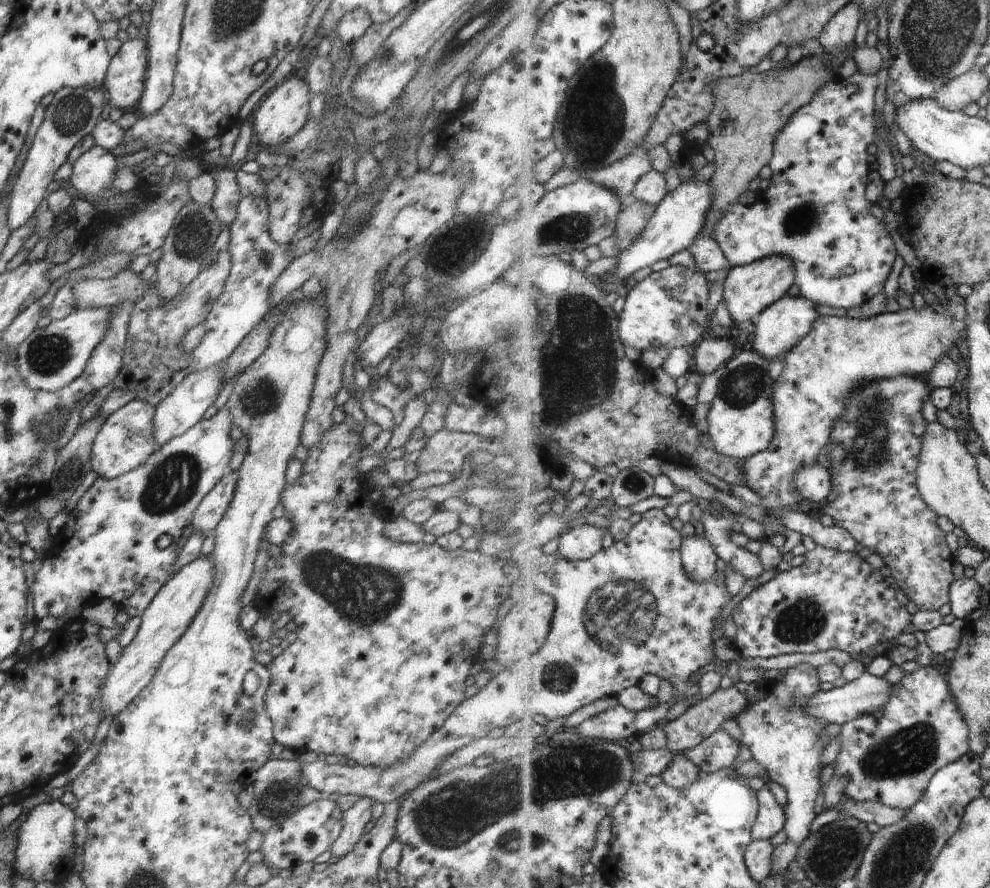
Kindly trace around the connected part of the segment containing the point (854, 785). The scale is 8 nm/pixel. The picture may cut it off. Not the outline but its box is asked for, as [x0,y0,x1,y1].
[836,666,971,809]

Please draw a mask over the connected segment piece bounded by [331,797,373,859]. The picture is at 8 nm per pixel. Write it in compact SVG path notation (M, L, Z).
M360 797L352 808L344 811L342 832L331 848L332 856L344 858L354 850L364 836L366 824L371 821L372 811L373 801L367 797Z

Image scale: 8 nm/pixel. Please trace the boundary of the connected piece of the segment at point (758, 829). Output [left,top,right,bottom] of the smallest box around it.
[753,786,786,841]

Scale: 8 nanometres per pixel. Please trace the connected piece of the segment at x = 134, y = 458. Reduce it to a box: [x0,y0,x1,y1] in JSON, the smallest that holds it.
[90,399,158,480]

